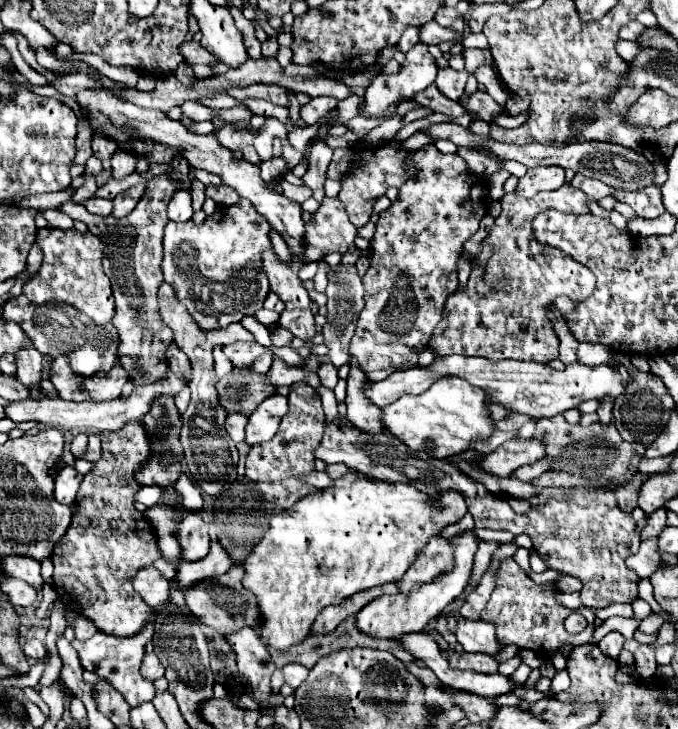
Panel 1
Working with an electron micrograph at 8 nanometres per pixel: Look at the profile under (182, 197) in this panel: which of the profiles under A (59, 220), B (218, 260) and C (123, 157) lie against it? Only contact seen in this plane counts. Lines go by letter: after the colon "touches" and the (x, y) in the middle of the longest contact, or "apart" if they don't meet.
A: apart
B: touches (180, 222)
C: apart

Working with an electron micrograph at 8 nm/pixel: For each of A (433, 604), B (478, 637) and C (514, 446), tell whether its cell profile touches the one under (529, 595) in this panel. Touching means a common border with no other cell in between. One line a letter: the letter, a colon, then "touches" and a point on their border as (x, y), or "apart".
A: apart
B: touches (495, 630)
C: apart

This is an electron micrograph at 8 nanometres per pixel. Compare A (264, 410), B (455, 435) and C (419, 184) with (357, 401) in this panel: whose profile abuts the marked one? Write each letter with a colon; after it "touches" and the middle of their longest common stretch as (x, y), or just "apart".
A: apart
B: touches (381, 420)
C: touches (357, 363)

